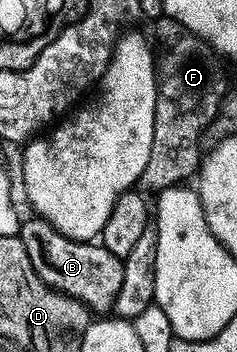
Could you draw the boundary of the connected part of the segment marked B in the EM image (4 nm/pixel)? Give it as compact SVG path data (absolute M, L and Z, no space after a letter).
M38 218L24 219L19 225L18 238L29 250L33 270L56 292L82 302L95 314L107 314L114 309L115 299L121 290L123 260L109 254L102 243L71 240L49 222Z

